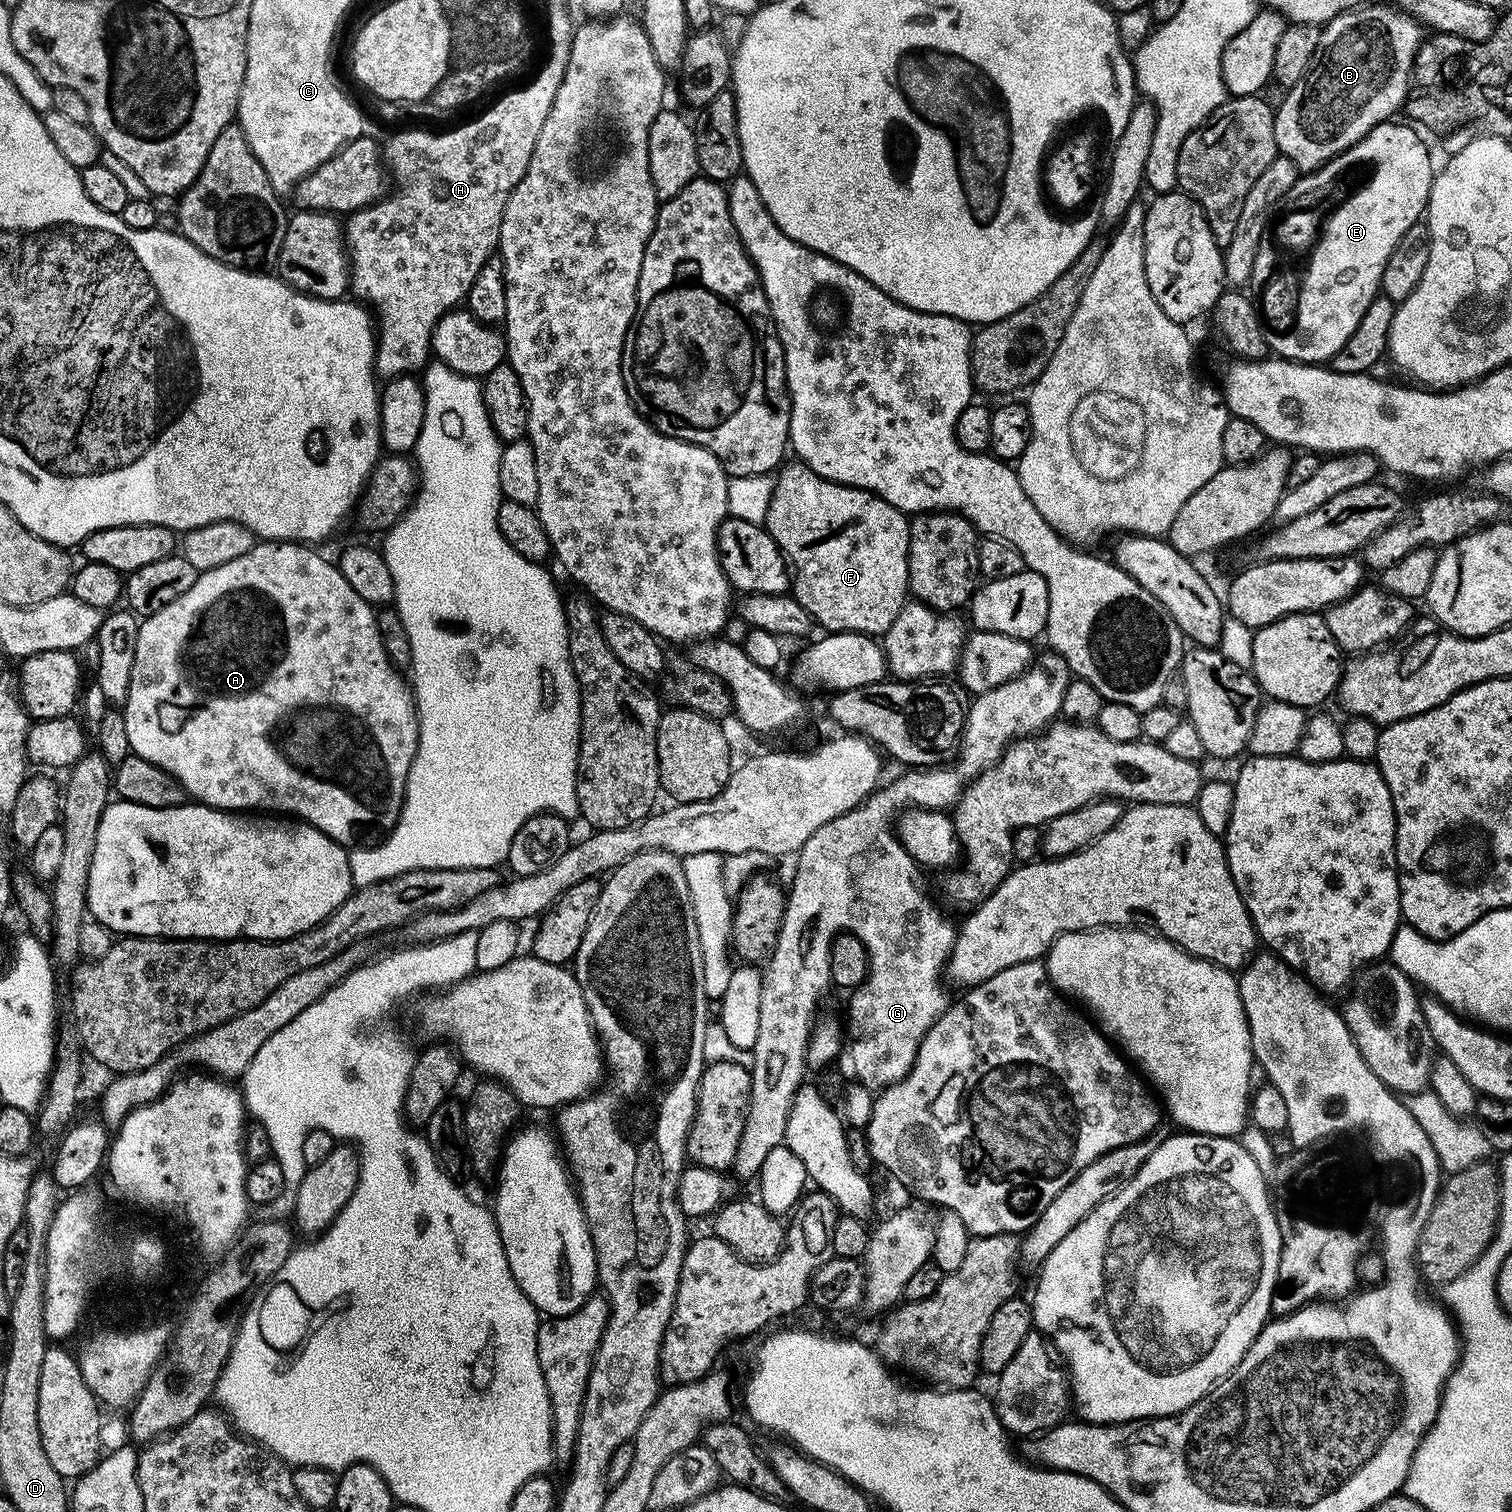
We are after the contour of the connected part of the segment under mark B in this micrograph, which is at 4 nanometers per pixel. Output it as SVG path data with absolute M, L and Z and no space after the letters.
M1356 6L1349 11L1340 13L1340 15L1335 16L1333 20L1323 25L1320 33L1320 41L1316 47L1316 53L1312 56L1312 61L1306 70L1306 74L1293 88L1289 88L1283 93L1284 101L1281 102L1280 108L1278 104L1274 112L1272 144L1274 148L1277 148L1277 150L1289 160L1287 163L1291 165L1293 169L1295 169L1294 167L1301 168L1299 171L1304 174L1315 172L1317 168L1321 168L1321 166L1328 163L1329 160L1333 160L1336 156L1341 156L1347 148L1354 146L1366 134L1376 132L1377 129L1379 129L1379 124L1382 123L1383 120L1389 119L1388 121L1391 121L1393 119L1391 116L1403 106L1404 99L1408 96L1408 88L1410 92L1412 63L1416 57L1416 51L1420 49L1422 43L1420 31L1422 31L1421 25L1417 23L1407 11L1401 10L1401 12L1395 12L1392 8L1359 8L1359 6Z

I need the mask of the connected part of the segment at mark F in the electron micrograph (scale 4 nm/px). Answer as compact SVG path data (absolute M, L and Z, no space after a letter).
M795 462L779 469L772 485L772 497L768 513L764 519L764 524L768 533L776 539L776 545L785 557L790 561L794 569L794 598L812 615L813 621L817 625L824 627L825 633L829 632L863 632L865 634L883 634L890 630L894 618L904 608L909 599L908 591L908 547L910 546L910 523L909 517L903 512L899 512L894 506L890 506L882 497L875 494L865 494L859 488L850 488L846 484L835 484L833 480L822 478L814 470L810 470L803 462Z

